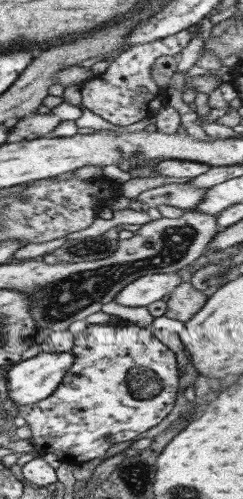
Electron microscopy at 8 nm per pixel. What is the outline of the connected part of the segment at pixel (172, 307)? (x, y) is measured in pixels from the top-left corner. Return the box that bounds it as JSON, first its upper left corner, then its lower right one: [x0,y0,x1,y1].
[162,282,206,323]

